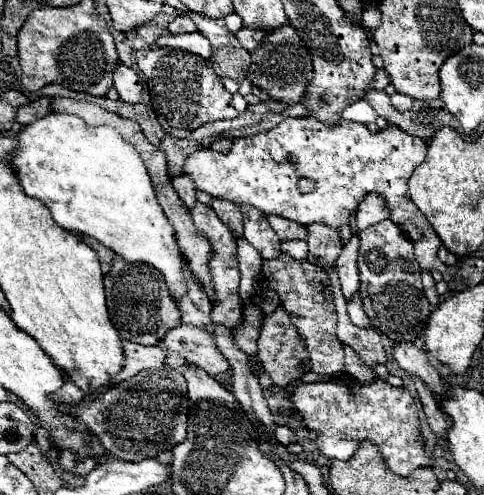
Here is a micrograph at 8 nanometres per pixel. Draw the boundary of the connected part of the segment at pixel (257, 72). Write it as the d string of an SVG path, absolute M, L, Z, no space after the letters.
M282 26L276 32L270 32L264 36L264 42L250 54L252 64L248 68L248 82L252 86L258 86L262 92L268 94L270 100L280 100L280 102L300 102L308 80L312 78L312 62L310 54L300 42L296 30L292 26Z

